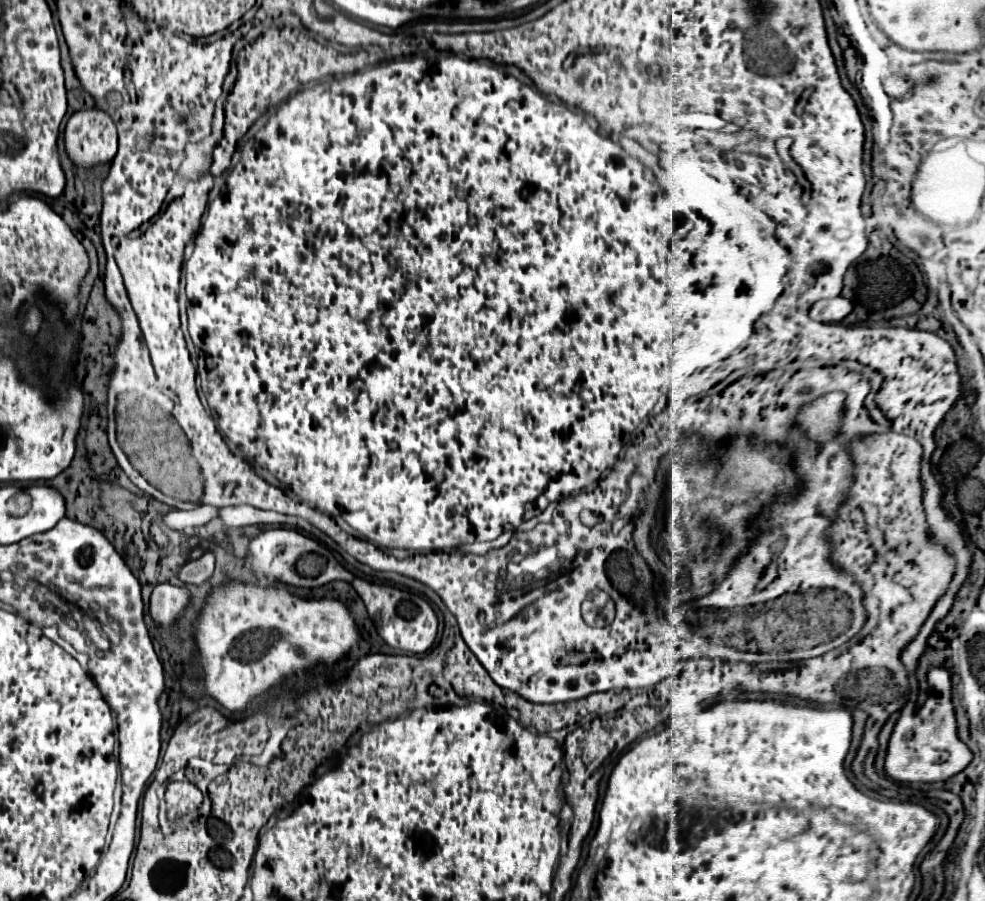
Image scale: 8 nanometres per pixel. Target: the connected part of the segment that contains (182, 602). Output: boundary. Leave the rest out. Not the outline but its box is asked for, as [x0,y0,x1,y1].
[150,583,190,625]

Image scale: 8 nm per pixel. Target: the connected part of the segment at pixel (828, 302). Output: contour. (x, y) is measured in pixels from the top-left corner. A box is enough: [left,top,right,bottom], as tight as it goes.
[810,297,854,323]

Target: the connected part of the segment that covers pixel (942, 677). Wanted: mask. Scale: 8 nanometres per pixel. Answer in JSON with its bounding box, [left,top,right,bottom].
[928,667,950,695]

